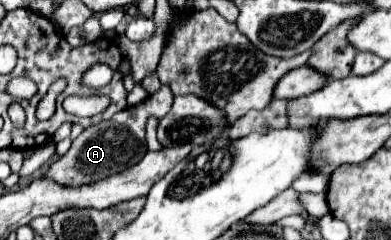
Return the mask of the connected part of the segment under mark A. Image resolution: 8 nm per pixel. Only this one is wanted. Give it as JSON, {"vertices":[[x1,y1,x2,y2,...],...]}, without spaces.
{"vertices":[[163,85,157,93,149,95,141,105,127,107,115,113,111,121,101,121,99,125,87,127,73,141,71,149,51,163,51,167,43,173,43,179,51,179,65,187,79,187,79,185,89,185,93,181,101,181,103,177,121,173,123,169,129,169,131,165,135,165,135,161,139,161,139,157,147,153,147,143,145,143,147,117,155,115,157,119,161,119,163,115,169,113,171,105,173,105,173,93,171,89,167,89,167,85]]}

